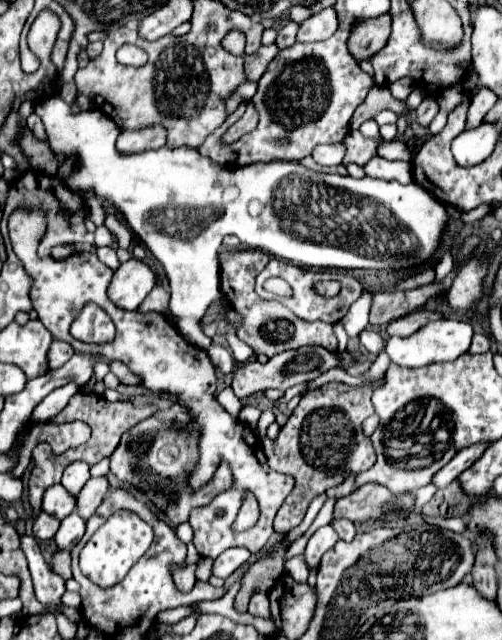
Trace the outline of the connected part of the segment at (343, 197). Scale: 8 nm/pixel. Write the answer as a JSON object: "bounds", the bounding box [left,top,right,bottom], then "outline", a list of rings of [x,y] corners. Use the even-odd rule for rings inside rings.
{"bounds":[37,94,447,350],"outline":[[[59,94],[51,96],[51,98],[45,98],[43,102],[37,104],[37,114],[39,118],[43,120],[45,124],[45,130],[47,130],[47,136],[49,136],[49,146],[53,148],[53,152],[63,152],[63,154],[69,154],[69,152],[77,152],[79,154],[79,168],[65,180],[67,186],[71,186],[71,190],[75,192],[81,192],[81,190],[95,190],[97,198],[103,198],[109,206],[115,206],[127,220],[127,224],[131,226],[133,232],[139,234],[139,238],[143,240],[143,244],[153,252],[153,256],[163,264],[165,272],[167,272],[167,278],[169,278],[169,286],[171,286],[171,302],[169,302],[169,312],[173,314],[173,322],[175,326],[179,326],[179,332],[195,346],[207,350],[211,346],[211,338],[207,338],[201,328],[199,328],[199,320],[201,316],[205,314],[205,310],[209,308],[209,304],[213,300],[219,300],[223,294],[221,294],[221,288],[219,284],[219,248],[221,248],[221,240],[223,236],[227,234],[237,234],[241,238],[241,242],[247,242],[247,248],[257,248],[257,250],[263,250],[263,252],[269,252],[273,254],[275,258],[281,258],[281,260],[287,260],[287,262],[295,262],[299,266],[305,266],[305,268],[341,268],[341,270],[351,270],[351,268],[371,268],[371,270],[401,270],[401,268],[413,268],[413,266],[419,266],[423,262],[427,262],[435,248],[439,246],[439,240],[441,240],[441,234],[443,234],[443,228],[447,224],[447,210],[441,202],[437,202],[435,198],[431,198],[431,194],[427,194],[427,190],[423,190],[419,184],[411,182],[407,186],[399,184],[399,182],[385,182],[385,180],[377,180],[377,178],[361,178],[361,180],[355,180],[351,176],[339,176],[339,174],[319,174],[319,172],[313,172],[301,164],[291,164],[291,162],[259,162],[259,164],[251,164],[251,166],[241,166],[241,168],[219,168],[219,164],[211,162],[209,158],[203,158],[195,148],[189,148],[189,146],[181,146],[181,148],[169,148],[169,146],[163,146],[159,150],[149,150],[149,152],[141,152],[141,154],[133,154],[133,156],[125,156],[125,154],[119,154],[115,150],[115,140],[119,136],[119,128],[115,126],[115,122],[111,122],[111,118],[107,114],[103,114],[101,110],[87,110],[87,112],[79,112],[77,116],[71,114],[71,106],[65,104]]]}

